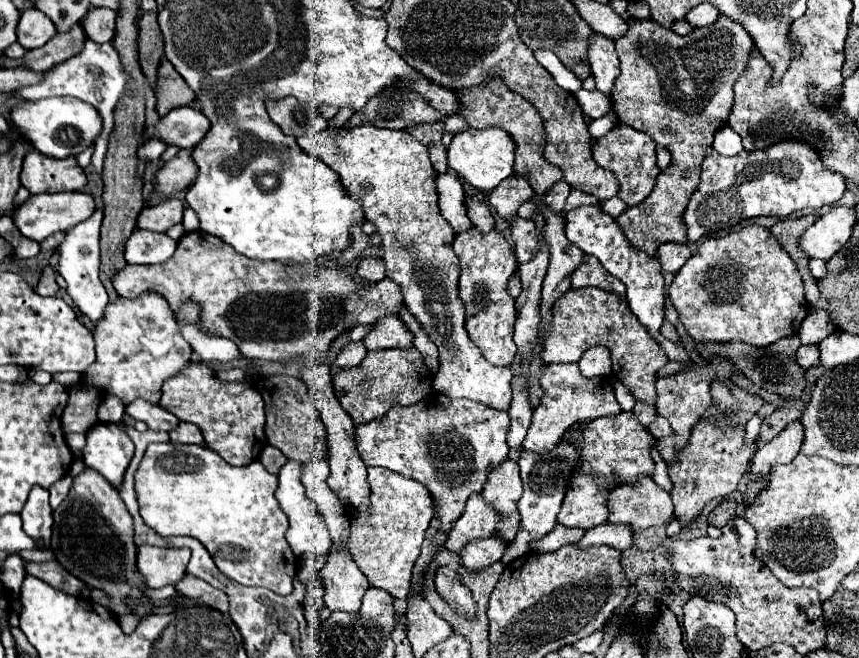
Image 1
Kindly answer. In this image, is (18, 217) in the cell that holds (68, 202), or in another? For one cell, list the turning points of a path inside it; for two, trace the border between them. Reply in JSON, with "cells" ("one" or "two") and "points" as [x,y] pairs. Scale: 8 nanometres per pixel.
{"cells":"one","points":[[33,204]]}

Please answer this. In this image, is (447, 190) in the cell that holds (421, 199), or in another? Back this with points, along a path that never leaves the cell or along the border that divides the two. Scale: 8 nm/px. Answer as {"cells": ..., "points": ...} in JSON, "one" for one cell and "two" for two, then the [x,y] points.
{"cells":"two","points":[[438,174],[435,180],[438,193],[438,207],[442,217],[449,221],[456,234]]}

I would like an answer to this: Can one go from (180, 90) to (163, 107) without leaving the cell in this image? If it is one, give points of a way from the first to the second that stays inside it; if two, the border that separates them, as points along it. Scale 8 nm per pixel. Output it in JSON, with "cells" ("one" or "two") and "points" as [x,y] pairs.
{"cells":"one","points":[[168,96]]}

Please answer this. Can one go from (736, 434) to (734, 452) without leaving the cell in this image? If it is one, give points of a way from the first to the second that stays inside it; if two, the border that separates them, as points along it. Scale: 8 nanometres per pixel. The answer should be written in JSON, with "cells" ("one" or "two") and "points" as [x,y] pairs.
{"cells":"one","points":[[734,443]]}

